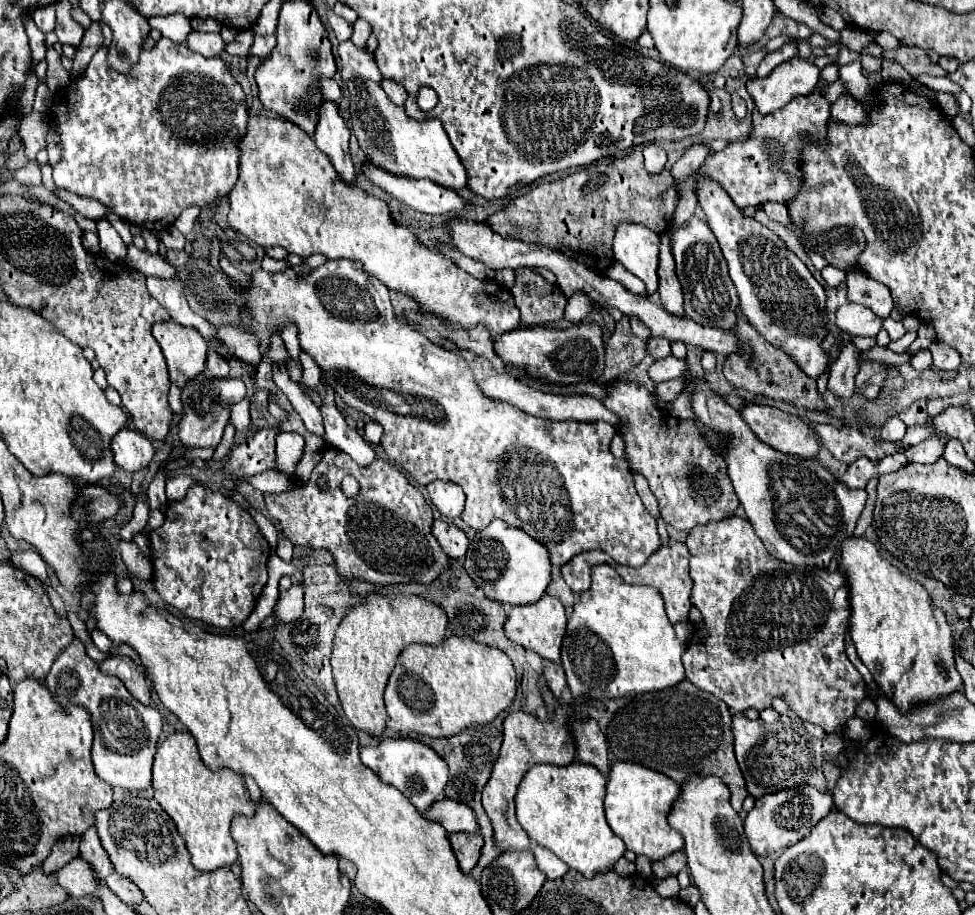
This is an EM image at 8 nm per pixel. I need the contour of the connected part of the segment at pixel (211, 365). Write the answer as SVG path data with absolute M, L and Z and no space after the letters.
M214 350L208 352L206 368L208 368L210 376L216 376L216 378L226 378L228 376L228 362L222 356L218 356Z

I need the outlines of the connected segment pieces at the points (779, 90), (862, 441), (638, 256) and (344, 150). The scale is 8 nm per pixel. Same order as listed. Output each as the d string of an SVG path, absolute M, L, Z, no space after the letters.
M794 56L792 60L788 60L788 62L780 64L778 68L774 68L766 78L754 78L754 80L750 80L746 84L746 88L748 88L750 96L754 98L756 108L762 114L766 114L766 112L776 112L778 108L782 108L784 104L788 104L796 96L810 94L816 88L818 80L820 80L820 68L816 64L800 58L800 56Z
M816 424L816 432L818 432L822 444L842 464L852 464L860 456L868 456L870 460L880 460L884 454L892 454L892 452L900 450L892 442L884 442L878 446L872 436L864 436L854 426L838 430L832 424Z
M620 224L616 228L614 236L614 258L620 262L628 272L638 276L644 284L648 294L658 292L658 248L660 248L660 236L652 230L644 228L642 224Z
M324 100L322 108L318 108L314 142L332 160L338 174L346 182L354 182L354 164L350 160L348 138L350 138L350 132L346 128L346 122L338 114L338 106L330 100Z

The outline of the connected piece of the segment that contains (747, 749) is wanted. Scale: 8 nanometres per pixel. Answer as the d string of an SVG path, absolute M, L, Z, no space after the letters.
M784 706L778 724L764 724L762 720L734 716L732 732L736 760L746 778L746 788L754 798L766 796L766 792L780 792L782 788L792 788L796 784L814 784L814 788L828 792L828 782L822 772L822 766L828 762L838 764L838 754L842 752L842 740L838 736L826 736L824 740L810 736L802 726L794 724L788 718Z

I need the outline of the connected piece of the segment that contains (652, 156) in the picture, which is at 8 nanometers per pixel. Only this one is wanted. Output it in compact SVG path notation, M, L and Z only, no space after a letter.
M646 144L644 146L644 164L650 174L662 172L666 164L666 152L656 144Z

